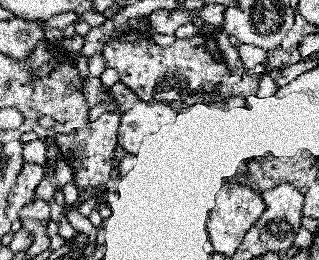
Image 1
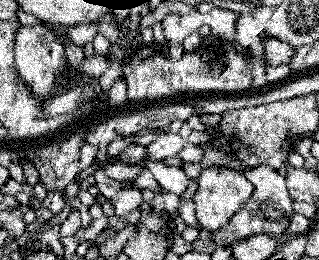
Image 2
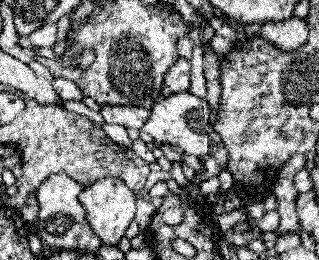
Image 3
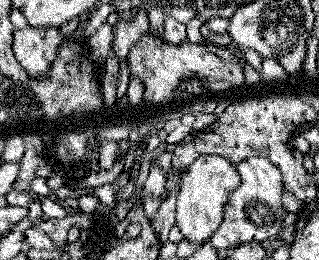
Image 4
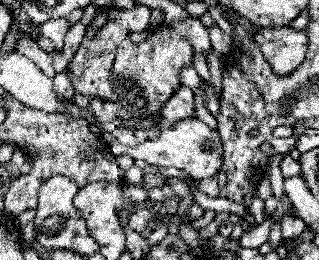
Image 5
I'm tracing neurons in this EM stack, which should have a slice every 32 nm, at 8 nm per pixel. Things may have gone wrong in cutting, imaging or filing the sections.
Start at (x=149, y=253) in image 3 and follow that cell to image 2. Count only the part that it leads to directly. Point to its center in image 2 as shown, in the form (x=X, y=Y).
(x=193, y=259)

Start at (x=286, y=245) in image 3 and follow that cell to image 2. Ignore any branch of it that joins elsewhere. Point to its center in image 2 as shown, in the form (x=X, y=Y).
(x=5, y=202)

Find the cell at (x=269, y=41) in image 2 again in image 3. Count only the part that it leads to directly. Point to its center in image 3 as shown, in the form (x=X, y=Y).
(x=43, y=38)

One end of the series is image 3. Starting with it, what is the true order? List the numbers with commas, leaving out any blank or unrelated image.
3, 4, 5, 1, 2

